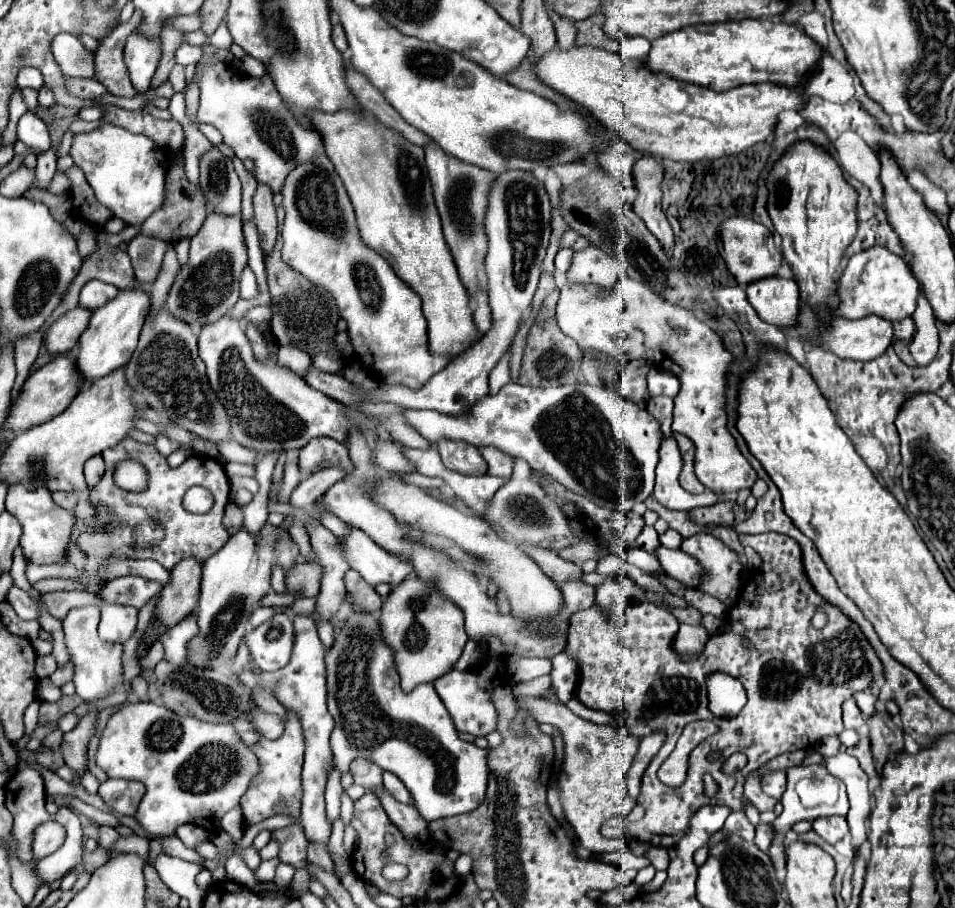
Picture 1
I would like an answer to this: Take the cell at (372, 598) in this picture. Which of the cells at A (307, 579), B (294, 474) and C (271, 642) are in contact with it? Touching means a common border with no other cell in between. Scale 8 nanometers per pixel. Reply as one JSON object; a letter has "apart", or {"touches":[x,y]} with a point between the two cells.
{"A":"apart","B":"apart","C":"apart"}

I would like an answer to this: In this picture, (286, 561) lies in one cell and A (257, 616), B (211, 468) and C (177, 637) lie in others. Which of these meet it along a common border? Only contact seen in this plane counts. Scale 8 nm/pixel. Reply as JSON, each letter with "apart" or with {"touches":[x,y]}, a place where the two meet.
{"A":{"touches":[249,616]},"B":{"touches":[217,551]},"C":{"touches":[192,637]}}

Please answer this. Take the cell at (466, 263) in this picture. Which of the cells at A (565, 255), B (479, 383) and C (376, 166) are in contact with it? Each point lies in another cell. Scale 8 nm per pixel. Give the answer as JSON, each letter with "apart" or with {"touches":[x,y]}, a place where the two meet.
{"A":"apart","B":{"touches":[483,221]},"C":{"touches":[442,227]}}

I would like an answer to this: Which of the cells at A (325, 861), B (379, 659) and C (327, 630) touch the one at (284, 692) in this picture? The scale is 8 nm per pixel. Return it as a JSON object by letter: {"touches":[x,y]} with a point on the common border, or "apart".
{"A":{"touches":[318,842]},"B":{"touches":[326,697]},"C":{"touches":[319,637]}}

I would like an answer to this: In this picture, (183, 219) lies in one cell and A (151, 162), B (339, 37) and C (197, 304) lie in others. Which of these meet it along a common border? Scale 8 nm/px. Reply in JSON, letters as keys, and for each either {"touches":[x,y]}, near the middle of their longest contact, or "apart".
{"A":{"touches":[163,200]},"B":"apart","C":{"touches":[201,225]}}

